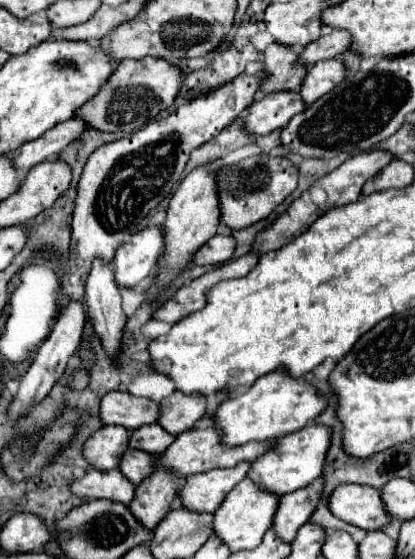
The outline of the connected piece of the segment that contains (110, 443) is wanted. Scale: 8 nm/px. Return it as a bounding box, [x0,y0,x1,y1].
[84,426,130,470]

